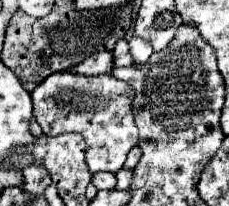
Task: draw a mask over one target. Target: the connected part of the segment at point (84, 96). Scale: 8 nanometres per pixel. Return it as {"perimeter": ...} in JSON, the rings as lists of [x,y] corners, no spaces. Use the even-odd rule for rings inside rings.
{"perimeter":[[[55,72],[33,92],[33,116],[43,134],[57,136],[79,132],[87,142],[87,166],[91,174],[123,168],[127,152],[137,146],[139,134],[133,124],[133,88],[115,76],[81,76],[75,72]]]}

